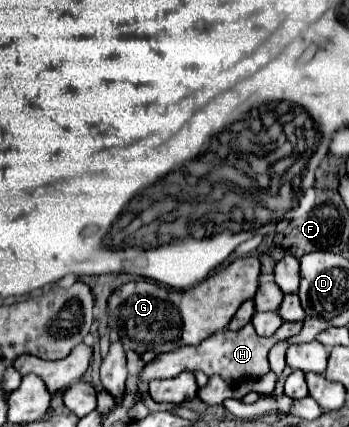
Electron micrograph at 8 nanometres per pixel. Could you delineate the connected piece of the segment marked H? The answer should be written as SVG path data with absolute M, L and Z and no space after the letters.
M251 323L245 325L241 331L219 331L219 333L213 333L211 337L207 337L207 341L199 343L197 347L183 347L183 349L175 349L171 353L157 355L153 361L149 361L139 371L137 379L139 379L139 383L151 381L151 379L171 379L183 371L197 371L199 369L205 375L221 375L231 385L255 381L255 379L263 377L265 373L269 373L269 361L267 361L269 349L277 341L297 335L301 331L301 327L303 327L303 323L283 323L281 329L273 337L259 337Z

